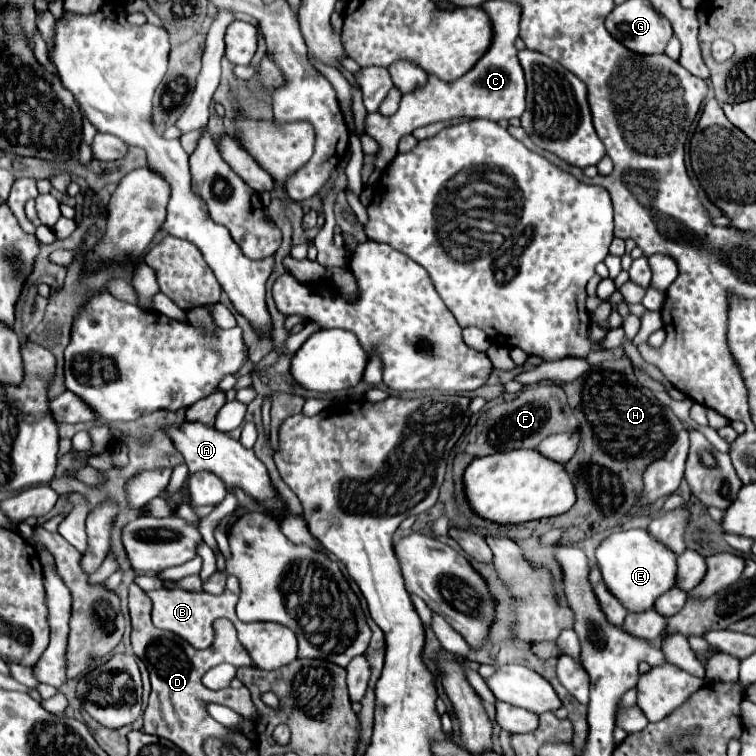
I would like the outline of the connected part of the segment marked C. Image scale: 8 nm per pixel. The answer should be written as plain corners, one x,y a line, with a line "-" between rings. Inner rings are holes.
487,1
483,9
489,13
491,23
499,33
493,39
491,49
479,63
467,71
467,75
447,83
435,75
429,75
427,83
417,91
405,93
401,99
401,107
395,115
385,117
379,112
369,113
365,120
365,133
373,137
379,145
375,155
375,169
385,169
397,153
397,143
403,135
409,135
417,127
425,127
437,121
451,121
457,117
483,117
489,121
501,121
511,117
521,117
525,111
525,79
523,69
517,59
515,39
519,35
519,17
521,7
519,3
505,3
505,1

